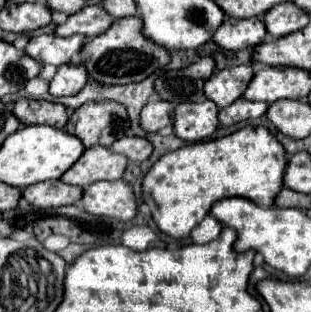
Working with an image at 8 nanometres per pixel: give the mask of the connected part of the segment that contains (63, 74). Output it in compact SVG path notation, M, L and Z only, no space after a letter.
M65 64L61 66L53 80L49 82L51 96L75 96L87 82L87 70L81 64Z

